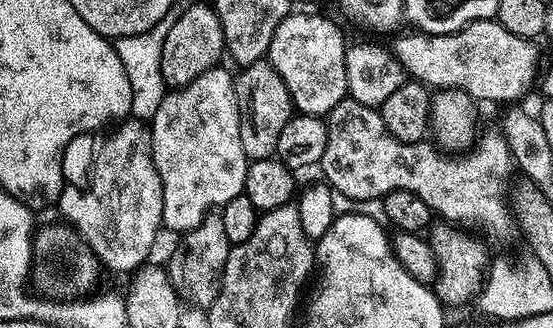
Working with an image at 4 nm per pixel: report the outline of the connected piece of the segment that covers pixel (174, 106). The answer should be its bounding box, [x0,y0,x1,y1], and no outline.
[149,68,248,235]

